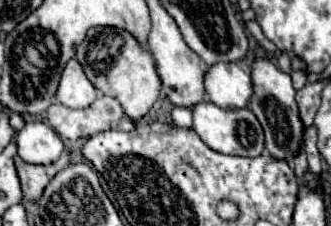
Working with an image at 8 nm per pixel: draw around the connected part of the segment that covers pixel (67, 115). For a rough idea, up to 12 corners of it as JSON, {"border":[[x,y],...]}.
{"border":[[99,96],[81,110],[51,104],[45,120],[69,142],[117,128],[119,102]]}

